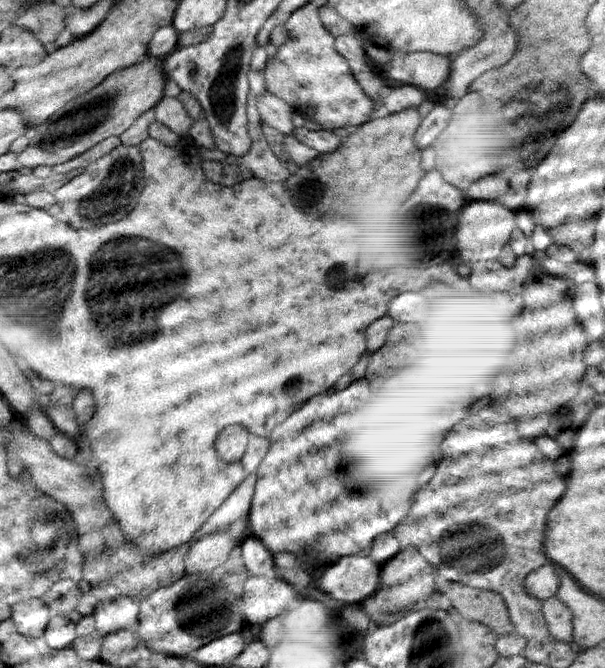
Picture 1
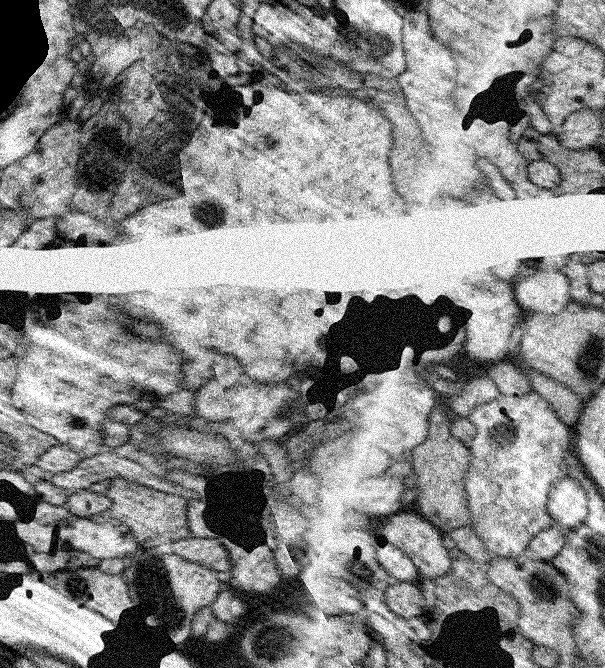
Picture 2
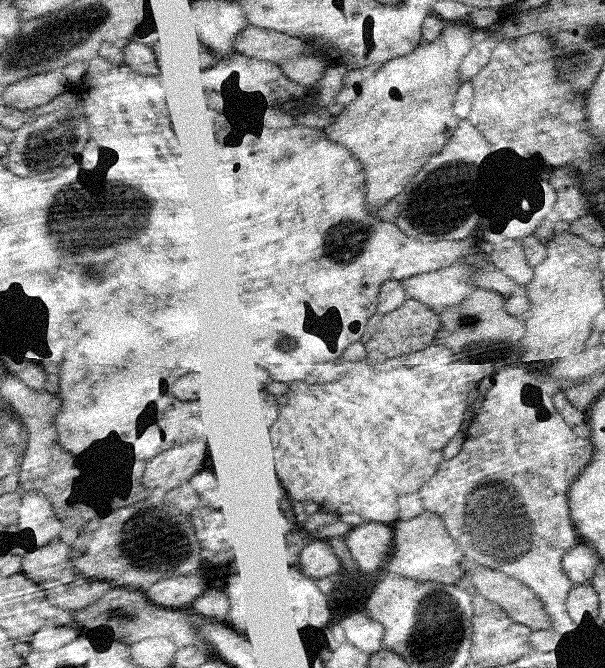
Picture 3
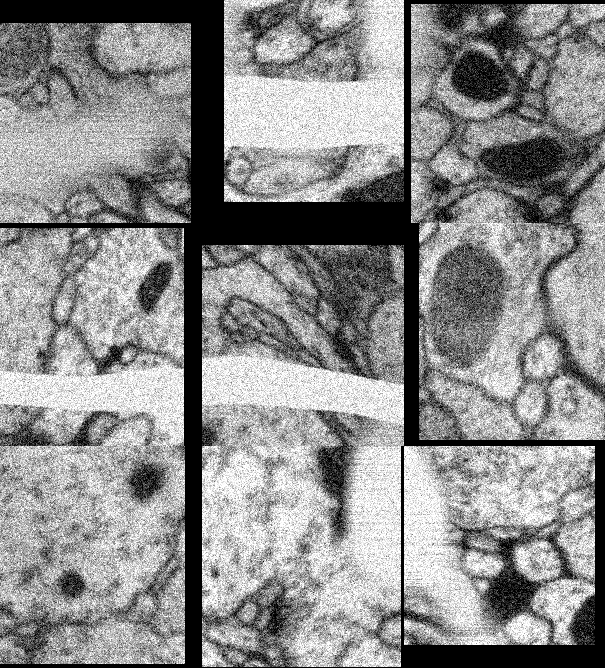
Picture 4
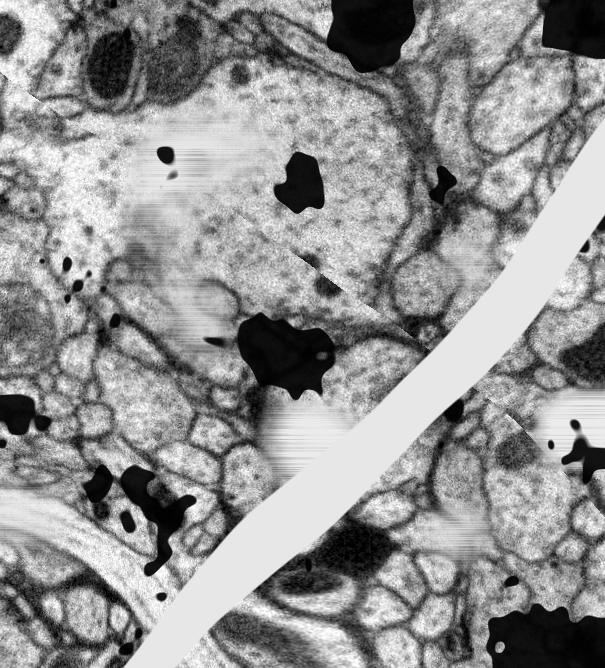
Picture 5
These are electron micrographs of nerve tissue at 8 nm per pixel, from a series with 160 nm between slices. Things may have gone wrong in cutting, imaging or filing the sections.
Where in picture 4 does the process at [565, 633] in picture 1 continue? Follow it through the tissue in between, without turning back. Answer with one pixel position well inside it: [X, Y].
[531, 405]

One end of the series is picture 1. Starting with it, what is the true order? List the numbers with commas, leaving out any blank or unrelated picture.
1, 3, 4, 5, 2

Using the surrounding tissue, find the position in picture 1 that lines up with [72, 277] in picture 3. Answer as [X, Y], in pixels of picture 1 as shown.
[149, 337]

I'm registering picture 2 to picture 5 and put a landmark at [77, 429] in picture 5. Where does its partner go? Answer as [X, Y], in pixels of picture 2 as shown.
[68, 525]

